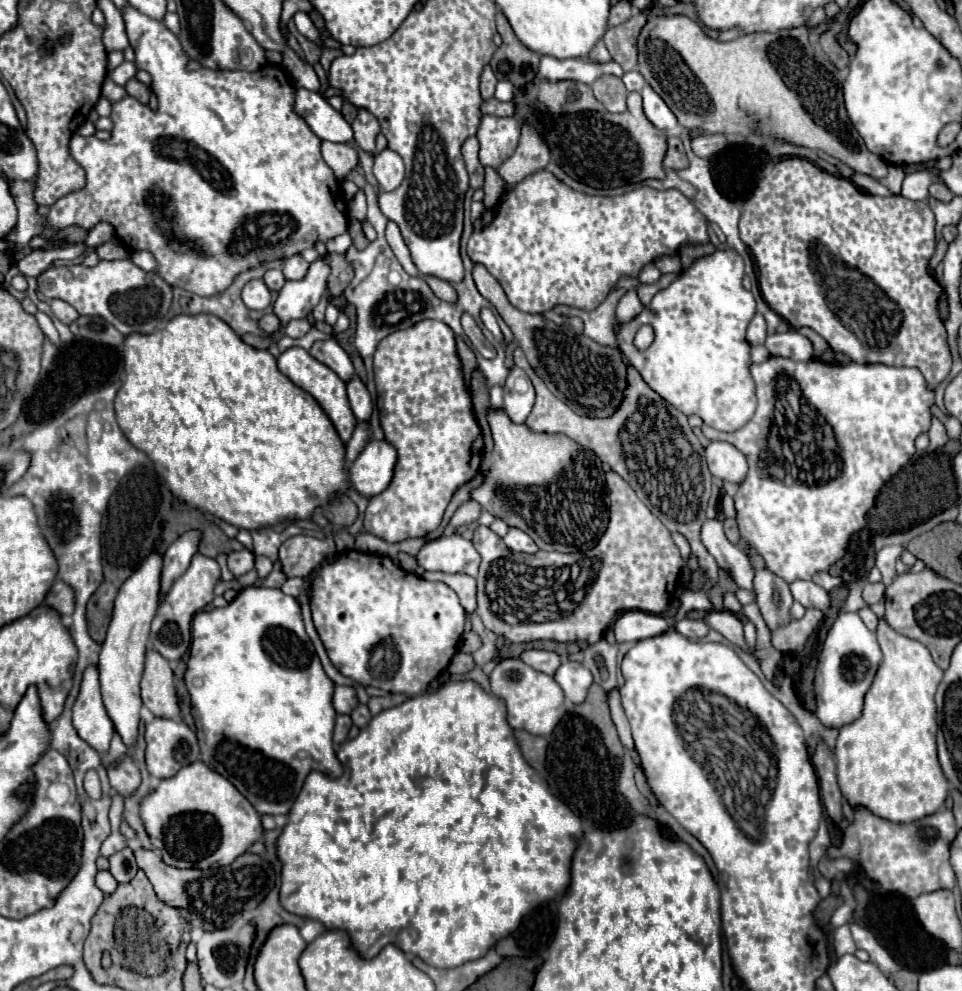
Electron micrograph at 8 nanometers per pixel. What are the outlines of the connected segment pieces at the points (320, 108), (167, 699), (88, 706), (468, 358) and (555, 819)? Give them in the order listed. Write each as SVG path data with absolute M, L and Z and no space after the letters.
M296 88L296 112L308 122L312 132L328 142L348 144L354 140L354 132L344 116L334 110L320 92L312 92L306 88Z
M156 650L146 652L144 676L140 682L142 702L154 716L176 718L180 714L178 698L174 690L174 674L164 656Z
M90 664L84 670L80 694L74 702L72 716L74 728L80 734L80 738L88 740L88 744L92 744L92 748L96 748L100 754L108 752L114 734L114 724L100 696L100 674L96 664Z
M458 338L458 352L460 352L460 358L462 358L462 366L464 366L466 382L468 382L470 372L472 372L472 368L476 366L476 356L474 356L474 352L466 346L466 342L464 342L462 338Z
M472 680L446 682L434 694L418 694L396 708L380 712L370 720L366 730L360 730L356 738L342 742L336 756L344 768L344 774L332 779L322 772L311 771L288 812L288 824L276 840L276 854L282 862L280 904L290 914L316 920L328 930L346 932L360 958L370 960L384 946L394 944L402 952L416 954L434 968L456 968L464 962L482 958L490 946L512 934L522 916L528 914L536 904L546 902L568 888L570 860L576 850L574 836L582 836L580 820L556 796L550 794L546 782L542 784L542 780L534 778L534 770L524 762L512 728L506 722L504 702L492 694L486 694Z

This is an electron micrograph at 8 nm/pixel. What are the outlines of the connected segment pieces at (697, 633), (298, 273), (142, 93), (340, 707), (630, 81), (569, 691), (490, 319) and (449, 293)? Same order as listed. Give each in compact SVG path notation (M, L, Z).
M685 618L677 623L677 631L688 638L702 638L709 632L709 627L703 620Z
M296 254L292 258L286 258L284 260L284 276L286 276L286 280L302 280L308 274L308 266L310 264L300 254Z
M132 78L132 80L128 80L128 84L124 86L126 88L126 92L130 94L130 96L134 96L136 100L140 100L140 102L144 102L144 104L148 104L148 98L150 98L150 88L146 86L146 84L142 84L138 78Z
M336 686L334 696L332 696L332 704L338 714L350 714L358 706L356 690L352 686Z
M638 70L626 72L626 74L622 76L622 82L624 82L624 86L626 86L626 90L628 90L628 92L640 92L640 90L644 88L644 84L646 84Z
M564 662L556 674L554 680L564 690L566 698L572 704L582 704L586 698L586 692L592 684L592 674L588 668L584 668L580 662Z
M488 308L482 312L482 322L484 322L484 326L492 332L492 336L494 336L500 344L506 344L506 340L504 340L504 336L502 336L502 330L500 330L500 326L498 326L498 322L496 322L496 316L494 316Z
M424 276L426 280L428 280L428 284L430 284L430 288L432 288L432 292L436 294L436 296L440 296L440 300L446 300L446 302L456 302L456 290L448 284L448 282L444 282L444 280L440 280L440 278L434 278L434 276Z

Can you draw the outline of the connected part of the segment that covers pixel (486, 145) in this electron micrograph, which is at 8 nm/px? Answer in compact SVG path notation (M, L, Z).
M482 116L476 138L480 140L480 162L498 168L516 150L520 124L516 124L514 118Z

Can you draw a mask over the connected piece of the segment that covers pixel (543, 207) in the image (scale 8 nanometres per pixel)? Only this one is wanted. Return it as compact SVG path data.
M540 170L502 196L494 222L470 236L468 256L500 282L512 306L528 314L544 314L556 306L594 310L606 300L622 276L638 278L646 264L662 256L678 254L682 246L708 242L708 220L696 210L690 198L678 190L642 186L614 198L588 196L574 192L554 174Z

